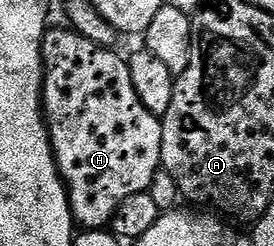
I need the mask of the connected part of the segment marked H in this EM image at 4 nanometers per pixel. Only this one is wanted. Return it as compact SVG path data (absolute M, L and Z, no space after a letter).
M71 27L64 29L49 28L44 35L44 41L40 45L44 56L44 120L48 123L48 137L52 140L52 150L56 155L56 166L60 169L60 177L64 186L68 189L68 202L72 208L73 222L81 230L104 229L111 226L112 217L118 211L122 199L130 199L130 195L148 192L150 183L156 173L161 172L160 156L162 155L162 121L154 116L138 99L138 91L134 91L134 79L130 79L130 67L127 60L114 53L111 48L98 47L90 39L86 39Z

